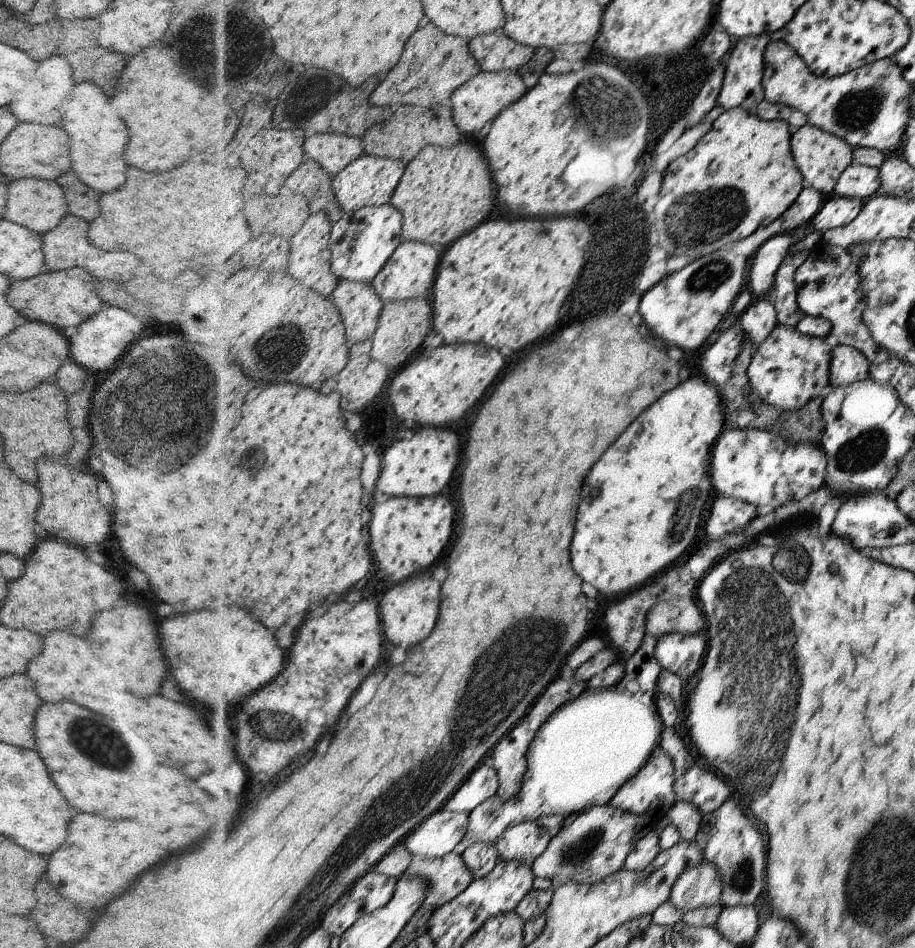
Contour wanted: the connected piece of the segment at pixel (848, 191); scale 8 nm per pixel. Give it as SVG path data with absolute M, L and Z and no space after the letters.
M856 163L843 172L834 191L840 197L869 199L880 188L880 185L879 168Z

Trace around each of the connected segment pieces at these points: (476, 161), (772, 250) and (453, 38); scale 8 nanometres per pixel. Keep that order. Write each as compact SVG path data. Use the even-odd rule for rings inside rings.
M466 142L453 147L428 145L407 166L407 174L396 190L392 204L396 205L405 216L404 236L406 241L422 241L440 246L450 246L460 240L472 228L486 220L486 214L492 210L492 178L484 154Z
M791 235L770 237L752 256L752 268L749 268L749 288L753 298L772 296L775 272L788 255Z
M431 22L419 28L404 51L403 59L394 70L383 77L382 84L371 96L374 105L394 110L402 105L428 107L440 105L444 97L451 97L467 80L482 70L472 56L469 41L464 37L448 34Z

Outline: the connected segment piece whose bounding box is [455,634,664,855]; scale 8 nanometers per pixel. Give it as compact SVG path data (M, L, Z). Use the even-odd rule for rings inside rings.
M645 635L640 648L625 662L624 678L616 686L596 691L585 690L578 698L567 702L548 717L528 747L523 787L515 797L502 802L499 808L492 806L494 814L482 814L482 806L478 806L476 816L474 810L469 812L472 828L468 828L468 836L464 836L463 842L456 848L458 854L463 855L472 843L496 840L508 827L526 821L538 822L541 816L561 814L565 824L570 824L571 814L574 820L574 815L589 808L608 805L617 790L638 774L647 763L650 753L659 746L664 727L655 703L658 692L656 681L662 670L655 657L656 643L654 635Z

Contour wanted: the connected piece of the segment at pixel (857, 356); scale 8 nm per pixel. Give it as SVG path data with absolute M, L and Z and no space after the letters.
M837 345L832 352L831 387L848 386L870 376L871 363L860 349L850 345Z

